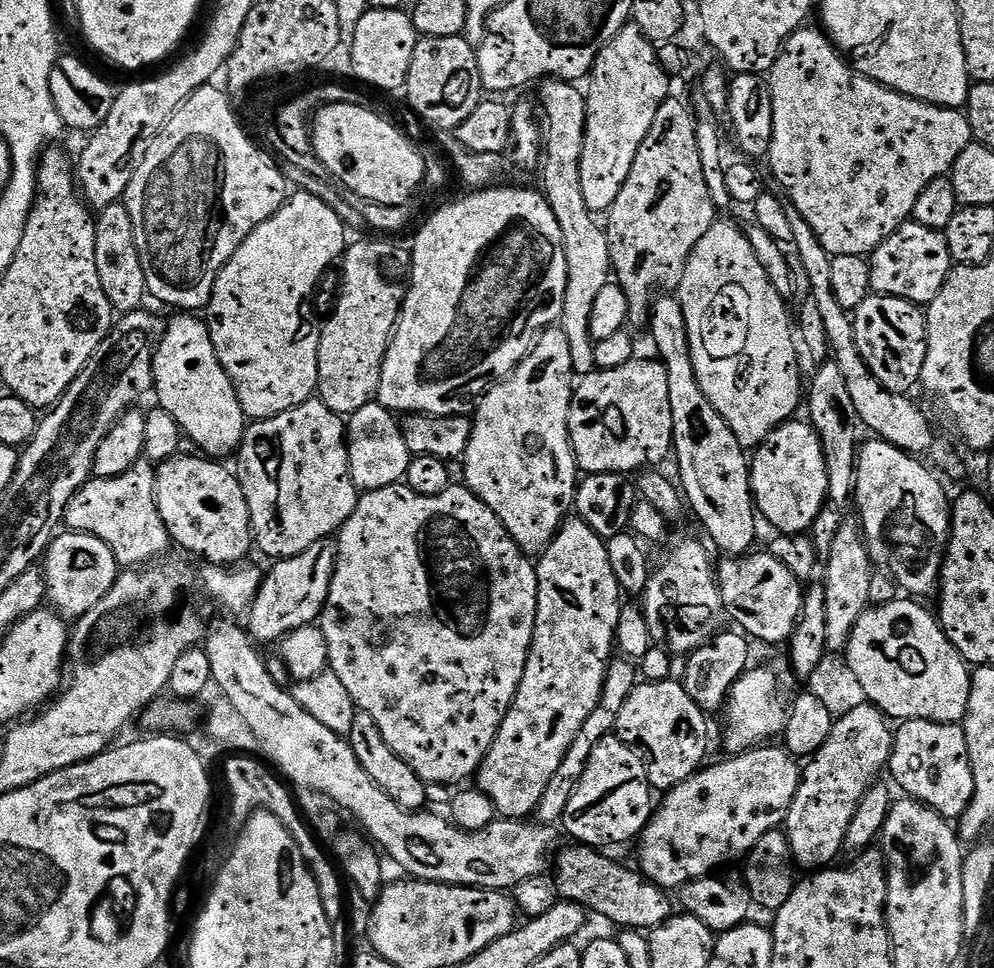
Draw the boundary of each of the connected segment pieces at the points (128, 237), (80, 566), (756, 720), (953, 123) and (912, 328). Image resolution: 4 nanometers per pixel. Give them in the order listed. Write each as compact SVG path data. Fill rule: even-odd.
M123 202L111 204L99 209L95 222L94 262L98 266L98 282L102 282L106 298L110 298L110 306L120 314L141 311L145 307L148 287L142 258L138 258L138 246L134 242L134 222L130 218L130 210Z
M64 530L48 545L42 560L42 571L46 581L46 596L49 601L56 603L55 611L65 618L79 618L98 606L98 602L102 602L104 595L114 586L118 565L110 546L106 546L106 542L97 536Z
M752 668L749 672L741 671L731 681L728 698L722 709L725 753L739 754L767 745L771 736L779 737L783 733L789 715L786 700L784 704L784 692L780 689L780 680L774 669Z
M801 26L780 50L772 71L770 73L770 87L772 90L772 105L774 106L774 130L772 131L772 145L768 147L767 163L772 163L771 175L775 176L778 182L788 192L789 198L798 206L798 214L810 222L810 230L818 234L818 242L828 252L829 256L863 256L875 253L876 248L890 234L894 234L911 217L914 210L914 202L918 202L918 194L934 182L934 178L948 176L951 173L954 162L966 150L970 143L970 129L967 115L955 108L942 108L939 104L928 104L925 100L915 100L904 96L901 92L892 92L883 88L878 82L861 76L859 72L850 67L849 61L819 31Z
M869 294L862 306L854 309L852 325L858 350L880 385L891 392L911 393L911 388L920 384L922 366L928 353L925 309L902 298Z

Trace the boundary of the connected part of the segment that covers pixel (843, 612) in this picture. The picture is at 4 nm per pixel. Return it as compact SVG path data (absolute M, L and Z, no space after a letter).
M845 522L834 534L834 542L830 546L826 557L828 565L824 568L822 583L826 590L826 642L828 652L843 653L848 647L848 636L856 619L869 607L872 595L870 594L870 578L874 574L872 559L868 557L868 545L865 533L859 523Z

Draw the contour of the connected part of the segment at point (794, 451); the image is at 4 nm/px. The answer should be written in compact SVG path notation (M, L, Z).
M793 418L774 429L750 460L754 503L759 515L763 519L765 516L780 534L807 533L828 493L828 471L820 439L811 423L801 420Z

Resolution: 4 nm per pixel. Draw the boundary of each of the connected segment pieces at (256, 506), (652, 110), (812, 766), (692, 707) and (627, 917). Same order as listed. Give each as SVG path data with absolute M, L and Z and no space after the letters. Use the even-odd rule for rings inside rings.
M320 399L302 402L274 418L249 423L240 441L239 456L238 475L252 519L252 538L255 547L272 556L273 561L288 560L314 546L314 542L328 540L331 532L332 535L339 533L350 514L354 514L358 489L354 486L348 465L346 424Z
M633 22L625 24L622 31L598 54L587 81L588 88L586 87L588 113L580 163L582 198L586 198L586 206L594 214L607 213L608 209L614 206L614 198L618 198L618 193L622 191L622 182L626 182L630 166L634 166L638 146L646 138L650 126L654 126L654 114L658 114L658 106L662 106L662 102L669 99L668 80L669 73L660 65L657 45L649 41Z
M865 702L856 709L843 713L833 723L830 738L826 738L823 746L803 765L800 785L788 811L786 835L793 861L799 867L801 864L802 867L808 868L804 870L823 870L835 861L832 859L839 852L845 851L844 839L846 838L846 830L850 830L850 818L854 818L862 798L879 777L876 775L883 768L885 771L889 767L892 758L894 732L891 727L888 729L887 723L889 724L889 721L876 705Z
M669 678L662 681L640 682L636 689L626 698L622 710L616 715L615 736L626 746L633 748L642 758L646 766L648 782L657 793L663 794L670 791L674 786L686 782L692 775L700 771L705 763L704 755L708 752L708 720L709 717L697 706L694 698L686 694L683 683Z
M587 846L561 847L555 853L556 895L561 901L580 904L589 913L597 912L624 930L651 930L662 926L674 914L674 900L665 889L652 883L639 871L631 872L615 864L603 851ZM561 851L561 852L560 852ZM560 852L560 853L559 853ZM673 904L673 908L672 908Z

